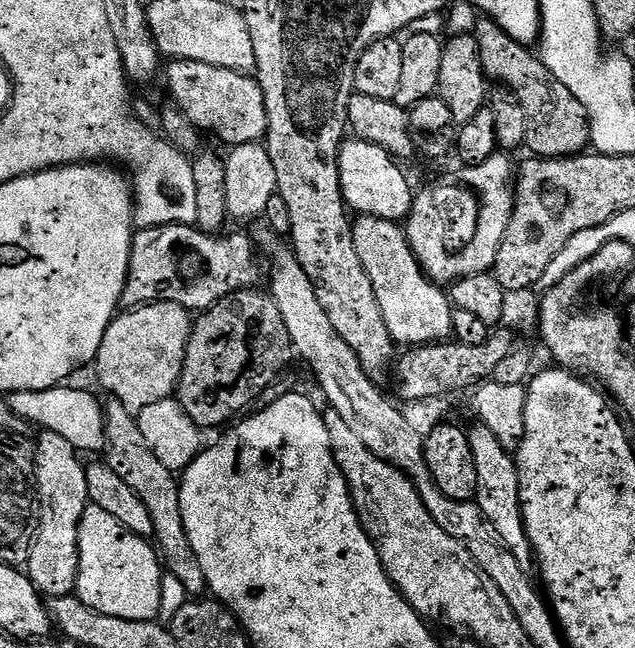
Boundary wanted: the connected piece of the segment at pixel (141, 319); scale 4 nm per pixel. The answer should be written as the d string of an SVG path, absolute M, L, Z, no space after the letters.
M158 300L155 304L121 311L110 322L94 361L96 376L109 392L107 395L122 402L122 406L134 414L169 399L180 385L186 346L193 327L189 309L172 300Z

